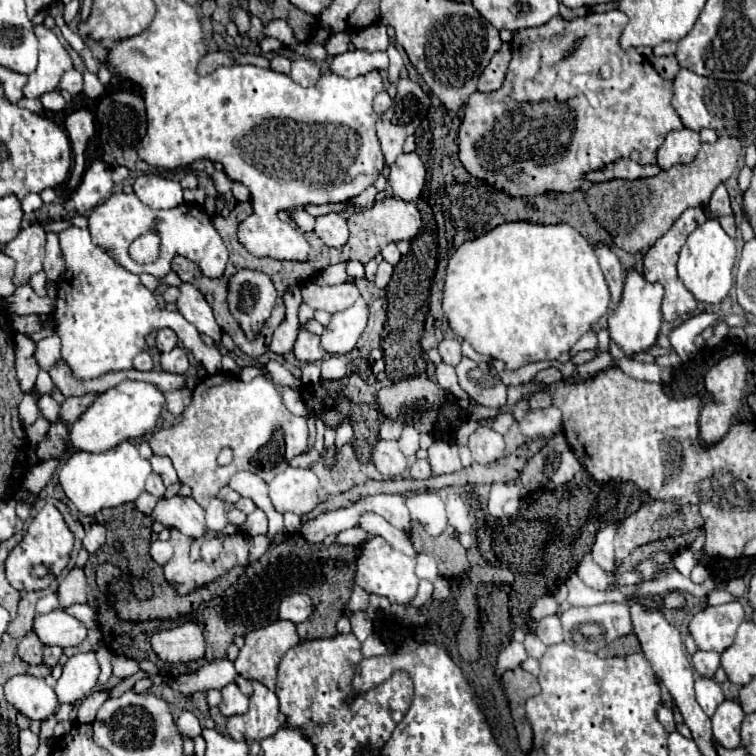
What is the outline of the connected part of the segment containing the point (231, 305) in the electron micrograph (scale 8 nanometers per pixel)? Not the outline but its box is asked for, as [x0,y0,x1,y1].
[228,268,278,338]

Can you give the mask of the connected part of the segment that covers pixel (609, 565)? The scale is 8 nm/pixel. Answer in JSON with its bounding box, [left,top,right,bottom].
[592,524,620,572]

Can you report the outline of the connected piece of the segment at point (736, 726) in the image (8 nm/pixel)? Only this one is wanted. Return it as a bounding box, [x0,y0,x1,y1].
[712,698,744,748]

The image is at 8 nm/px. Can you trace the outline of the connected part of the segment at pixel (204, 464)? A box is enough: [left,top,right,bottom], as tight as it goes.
[150,372,308,508]

